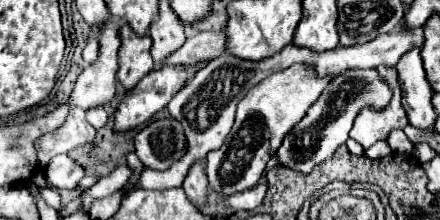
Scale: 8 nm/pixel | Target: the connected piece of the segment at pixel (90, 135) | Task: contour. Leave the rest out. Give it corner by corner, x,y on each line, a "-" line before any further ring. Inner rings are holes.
70,108
70,116
66,122
68,124
64,124
56,132
44,134
42,138
36,140
38,160
42,166
46,166
48,160
52,160
52,156
66,154
76,146
96,142
96,130
86,122
84,110

